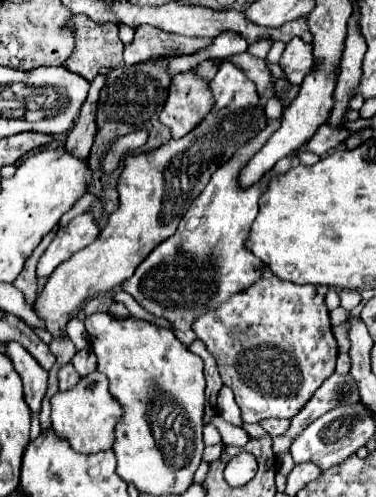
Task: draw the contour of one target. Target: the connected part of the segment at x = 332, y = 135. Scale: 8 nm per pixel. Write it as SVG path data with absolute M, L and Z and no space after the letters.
M323 125L321 129L317 129L313 139L309 139L305 147L301 147L301 151L311 151L311 153L317 153L317 155L325 155L327 151L341 145L350 134L351 131L348 129L333 129L329 125Z

